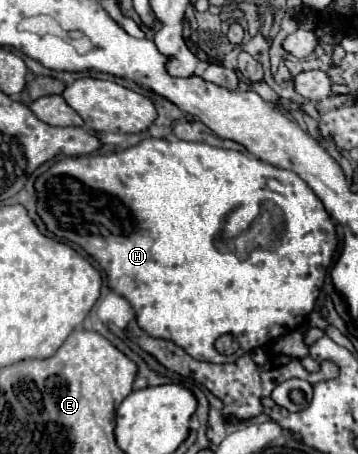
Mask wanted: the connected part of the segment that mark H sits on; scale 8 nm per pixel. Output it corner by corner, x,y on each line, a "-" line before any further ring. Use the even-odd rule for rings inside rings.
145,138
137,146
131,146
127,150
115,152
115,154
65,158
65,160
55,162
49,170
45,170
43,174
37,176
35,192
37,192
37,214
43,220
45,228
51,234
65,238
69,242
75,242
85,250
86,255
98,264
102,272
105,272
109,288
115,294
125,296
125,300
133,306
137,324
147,334
151,334
155,338
171,340
177,346
181,346
191,358
205,360
205,362
217,362
217,364
235,362
239,356
243,356
259,346
265,346
267,342
287,334
289,330
299,328
305,322
305,318
309,316
309,312
315,308
315,302
317,302
317,296
319,296
319,290
321,290
321,284
323,284
323,278
327,272
327,264
331,264
331,258
337,248
335,224
333,224
331,216
327,214
327,210
323,208
323,204
315,196
315,192
295,172
275,168
275,166
265,164
257,158
249,158
241,152
215,148
215,146
201,144
201,142
185,142
185,140
167,142
161,138
-
263,202
271,202
271,206
279,206
279,210
283,210
283,238
279,238
279,246
271,246
271,250
251,250
251,254
247,254
247,258
239,258
239,254
231,254
231,250
221,252
219,246
215,246
217,240
235,238
235,234
239,234
239,222
255,222
255,218
259,218
259,206
263,206
-
223,334
233,334
241,344
241,348
231,356
223,356
215,350
215,340

